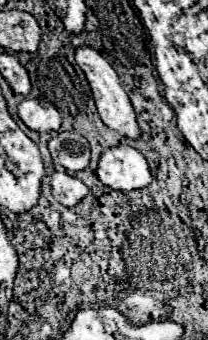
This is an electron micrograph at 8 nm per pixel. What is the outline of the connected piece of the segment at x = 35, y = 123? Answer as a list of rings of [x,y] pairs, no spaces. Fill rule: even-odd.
[[[24,99],[18,105],[18,117],[24,121],[24,125],[38,133],[50,133],[58,131],[62,123],[62,115],[54,105],[42,105],[38,99]]]

